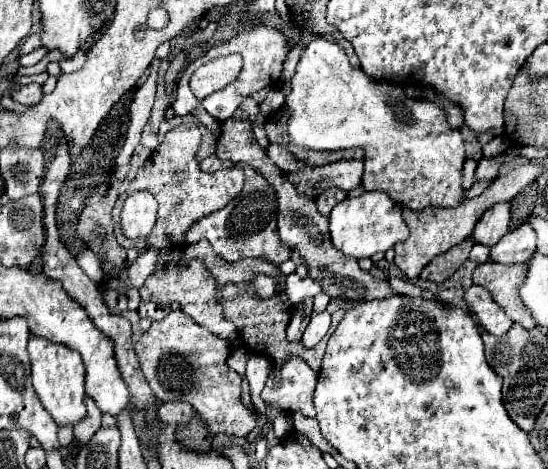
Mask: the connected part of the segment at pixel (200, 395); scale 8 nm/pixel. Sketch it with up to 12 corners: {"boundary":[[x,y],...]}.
{"boundary":[[183,311],[135,343],[159,401],[189,401],[211,433],[245,437],[229,341]]}

